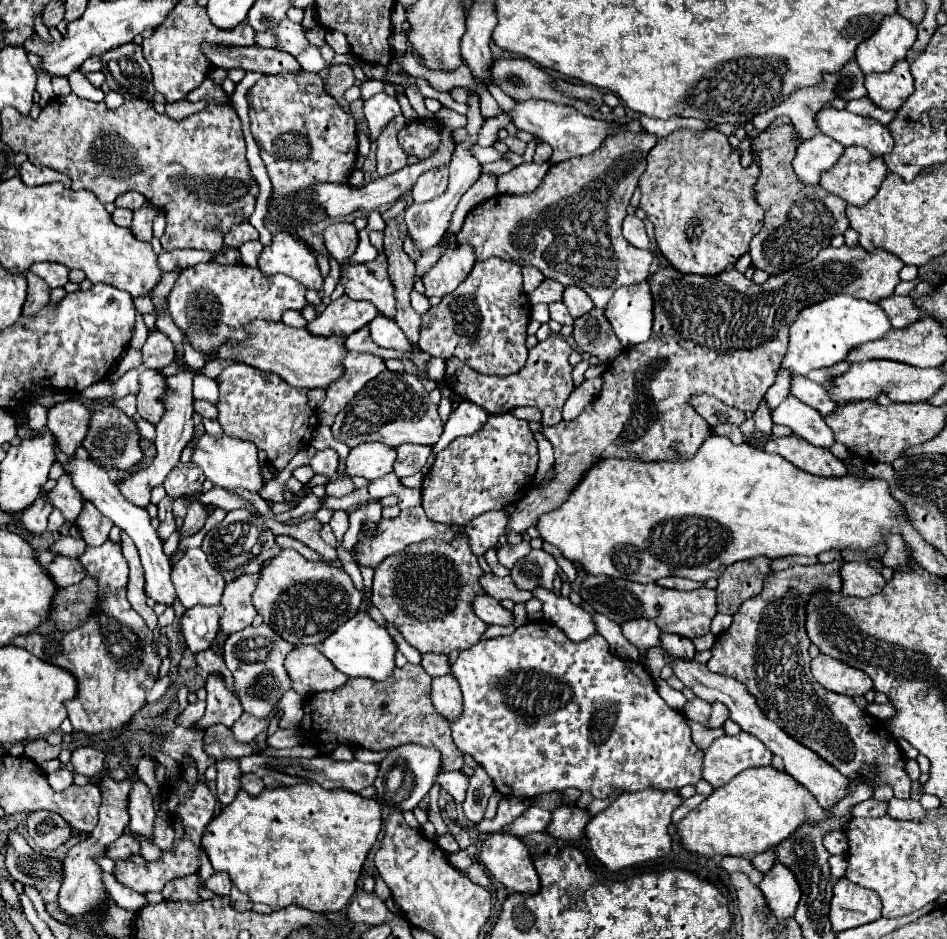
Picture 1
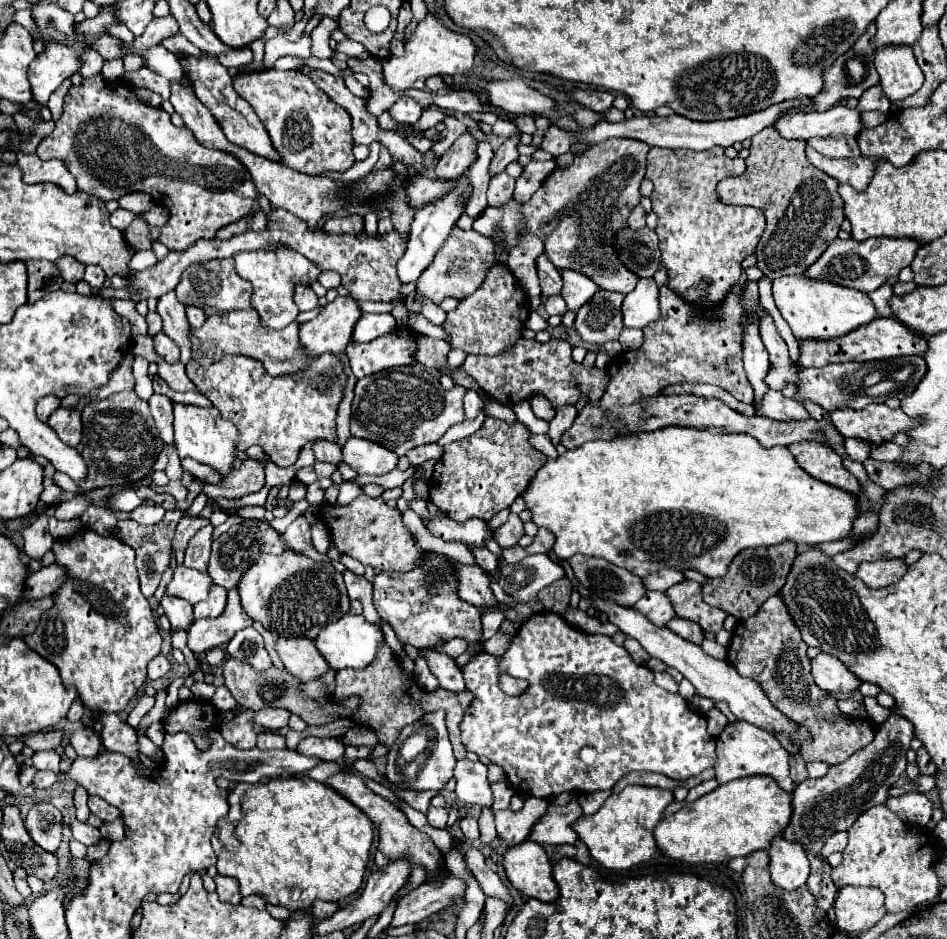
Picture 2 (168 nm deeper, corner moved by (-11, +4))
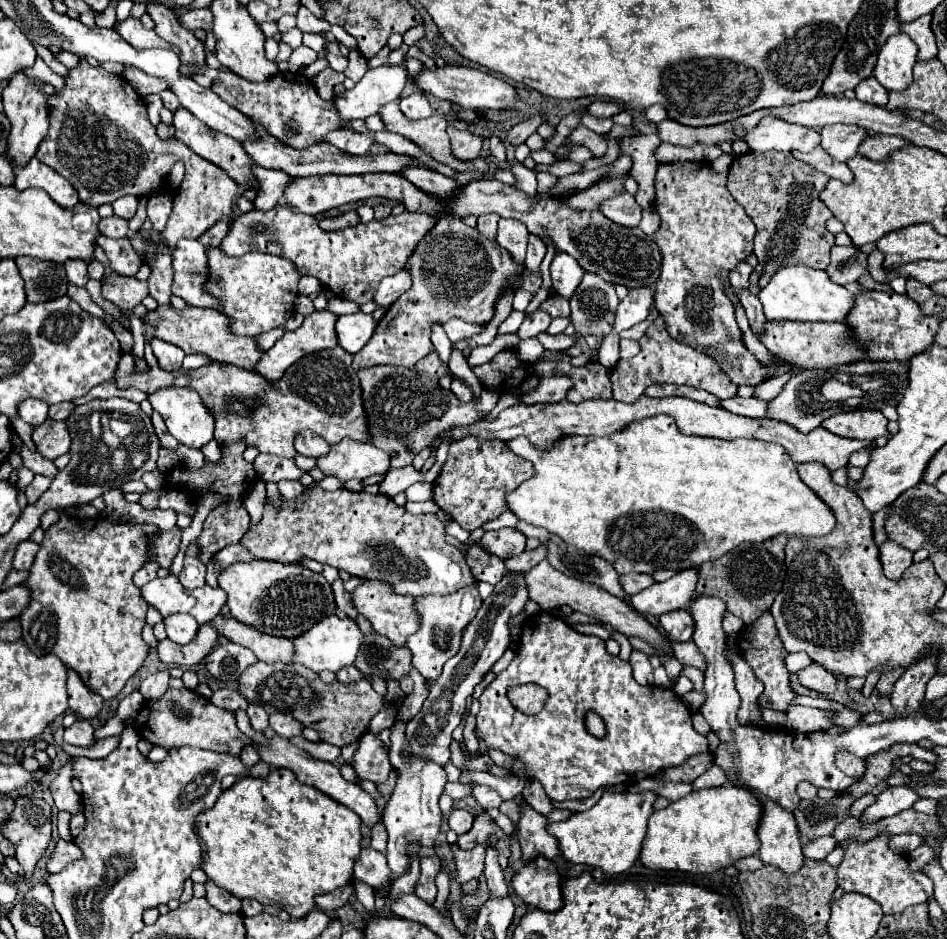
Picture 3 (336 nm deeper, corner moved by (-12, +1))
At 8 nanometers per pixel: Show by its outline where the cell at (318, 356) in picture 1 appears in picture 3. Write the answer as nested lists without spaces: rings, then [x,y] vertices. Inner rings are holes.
[[[157,307],[155,311],[147,313],[147,323],[155,325],[155,337],[173,343],[185,351],[185,355],[191,353],[203,353],[209,359],[223,361],[223,363],[233,363],[243,369],[255,369],[255,365],[263,359],[265,351],[259,349],[257,341],[253,337],[241,337],[233,335],[231,323],[227,315],[221,315],[217,309],[199,309],[199,307],[187,307],[183,311],[175,307]]]

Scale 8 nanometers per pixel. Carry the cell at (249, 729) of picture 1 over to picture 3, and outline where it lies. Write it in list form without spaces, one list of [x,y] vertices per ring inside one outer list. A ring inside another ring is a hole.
[[[281,713],[271,715],[271,717],[269,717],[269,725],[271,725],[271,729],[275,729],[275,733],[281,735],[281,737],[301,735],[301,729],[303,729],[303,725],[301,725],[297,719],[293,719],[293,717],[289,717],[289,715],[281,715]]]

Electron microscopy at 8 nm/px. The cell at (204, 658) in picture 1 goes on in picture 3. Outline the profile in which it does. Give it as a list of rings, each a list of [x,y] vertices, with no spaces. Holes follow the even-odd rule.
[[[261,663],[247,667],[239,681],[237,691],[245,695],[249,703],[257,703],[265,707],[267,713],[285,713],[301,721],[305,727],[315,729],[325,743],[343,747],[345,743],[351,743],[367,733],[367,725],[373,715],[379,713],[383,707],[383,699],[373,691],[369,681],[357,681],[357,683],[339,683],[333,685],[321,683],[319,675],[315,671],[309,671],[307,667],[301,667],[299,663],[285,665],[285,663]]]

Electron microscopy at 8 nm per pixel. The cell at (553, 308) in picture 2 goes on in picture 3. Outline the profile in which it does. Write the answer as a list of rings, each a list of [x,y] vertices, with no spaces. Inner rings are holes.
[[[535,309],[531,315],[527,315],[527,319],[523,321],[523,325],[519,327],[519,337],[521,339],[529,339],[529,337],[535,337],[539,335],[541,331],[545,331],[549,327],[549,323],[553,321],[551,315],[545,315],[545,311],[539,311]]]

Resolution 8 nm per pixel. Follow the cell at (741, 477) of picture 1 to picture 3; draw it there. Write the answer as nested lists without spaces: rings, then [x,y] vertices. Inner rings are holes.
[[[655,415],[653,419],[651,417],[643,419],[639,423],[633,423],[625,431],[613,433],[609,437],[569,435],[563,441],[555,443],[553,449],[547,453],[541,449],[535,449],[525,437],[509,439],[507,445],[513,453],[517,453],[523,459],[529,459],[535,465],[535,475],[531,479],[527,479],[525,483],[521,483],[513,493],[507,495],[509,509],[521,521],[527,521],[537,527],[545,527],[547,531],[559,535],[567,545],[577,547],[579,551],[585,551],[587,555],[597,555],[597,557],[609,561],[621,575],[631,573],[631,571],[655,573],[661,569],[673,569],[673,571],[695,569],[707,561],[719,559],[721,555],[729,553],[733,547],[741,545],[743,541],[765,541],[765,539],[777,537],[781,533],[783,535],[797,535],[797,537],[823,537],[829,531],[833,531],[833,527],[837,523],[833,519],[833,511],[829,511],[829,507],[825,507],[825,503],[821,503],[817,499],[817,495],[813,495],[813,489],[801,481],[793,459],[789,459],[789,455],[785,455],[783,447],[777,447],[773,443],[765,443],[765,441],[755,441],[755,439],[723,441],[723,439],[713,439],[713,437],[689,437],[689,435],[679,433],[677,425],[673,423],[673,417],[669,417],[669,415]]]

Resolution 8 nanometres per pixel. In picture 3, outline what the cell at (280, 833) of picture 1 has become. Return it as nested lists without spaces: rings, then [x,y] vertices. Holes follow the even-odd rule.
[[[281,767],[267,779],[243,777],[231,789],[223,791],[213,809],[197,815],[197,835],[206,846],[201,869],[215,885],[225,887],[239,899],[257,899],[261,905],[281,907],[293,919],[301,919],[313,911],[315,895],[331,893],[353,881],[353,865],[363,841],[357,813],[319,789],[301,783],[293,771]]]

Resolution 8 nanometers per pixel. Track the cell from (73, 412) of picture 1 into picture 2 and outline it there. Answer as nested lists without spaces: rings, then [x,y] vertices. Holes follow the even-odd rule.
[[[58,408],[52,412],[52,416],[48,418],[48,426],[58,434],[58,438],[68,444],[68,446],[78,446],[80,442],[80,412],[72,410],[72,408]]]

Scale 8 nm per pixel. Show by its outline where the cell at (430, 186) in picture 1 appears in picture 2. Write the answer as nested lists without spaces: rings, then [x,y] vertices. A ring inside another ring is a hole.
[[[464,132],[438,160],[434,168],[436,176],[444,180],[458,178],[472,164],[472,160],[476,160],[476,146],[478,146],[478,140],[470,132]]]

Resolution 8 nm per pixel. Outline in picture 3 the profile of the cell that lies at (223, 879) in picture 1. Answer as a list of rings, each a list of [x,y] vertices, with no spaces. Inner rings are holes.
[[[213,881],[205,883],[207,887],[207,901],[219,909],[221,913],[239,913],[241,911],[241,899],[237,899],[233,893],[217,887]]]

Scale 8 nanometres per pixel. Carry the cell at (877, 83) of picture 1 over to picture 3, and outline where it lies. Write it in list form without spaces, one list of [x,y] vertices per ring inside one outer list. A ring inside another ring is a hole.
[[[899,31],[881,47],[873,75],[887,91],[903,91],[913,81],[915,63],[917,45],[903,31]]]

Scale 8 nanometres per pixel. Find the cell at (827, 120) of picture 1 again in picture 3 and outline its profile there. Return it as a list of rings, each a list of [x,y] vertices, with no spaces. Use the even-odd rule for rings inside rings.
[[[765,117],[753,131],[739,133],[751,151],[813,151],[821,143],[819,129],[793,125],[781,119]]]

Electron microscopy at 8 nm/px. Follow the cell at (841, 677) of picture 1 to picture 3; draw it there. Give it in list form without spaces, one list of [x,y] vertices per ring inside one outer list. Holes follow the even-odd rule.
[[[811,663],[809,667],[805,667],[803,671],[797,673],[799,675],[799,683],[803,687],[809,687],[817,693],[823,693],[823,695],[829,695],[837,689],[837,679],[831,671],[827,671],[825,667],[821,667],[819,663]]]

